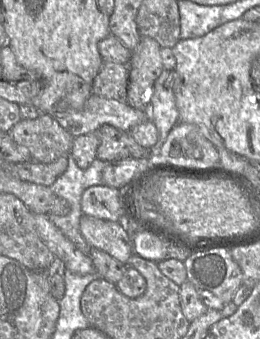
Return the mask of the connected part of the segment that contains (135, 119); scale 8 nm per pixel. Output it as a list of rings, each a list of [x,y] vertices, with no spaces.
[[[93,93],[81,109],[69,107],[53,116],[65,130],[77,137],[95,132],[104,124],[129,131],[149,119],[149,109],[136,109],[126,102]]]

